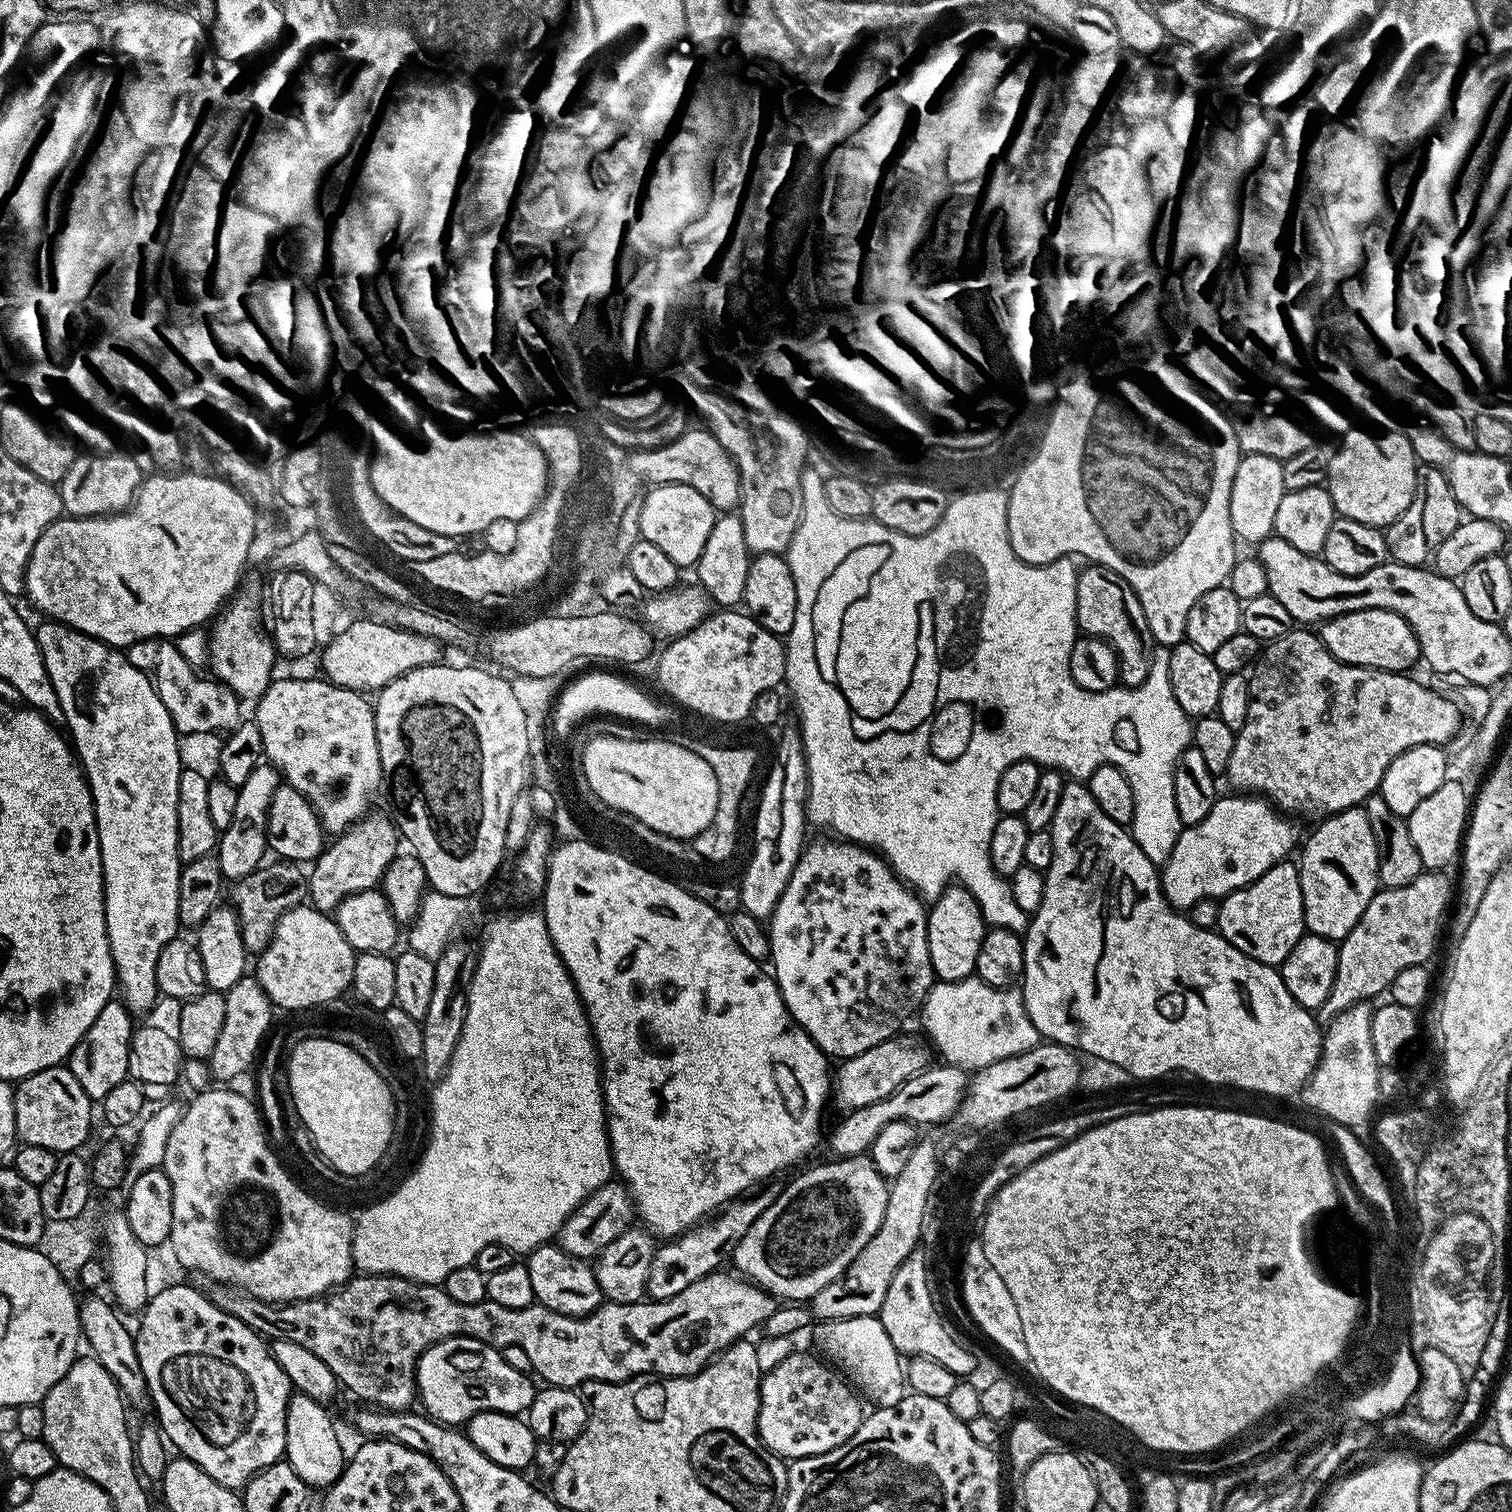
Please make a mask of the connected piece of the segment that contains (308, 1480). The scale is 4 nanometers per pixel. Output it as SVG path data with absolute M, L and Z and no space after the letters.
M294 1394L288 1400L286 1410L286 1463L302 1478L302 1482L313 1489L327 1489L336 1483L346 1463L346 1452L340 1445L340 1436L336 1433L336 1424L321 1401Z

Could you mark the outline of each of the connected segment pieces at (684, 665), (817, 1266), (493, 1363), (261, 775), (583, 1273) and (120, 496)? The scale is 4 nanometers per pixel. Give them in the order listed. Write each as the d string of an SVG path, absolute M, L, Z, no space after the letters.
M744 610L713 611L698 627L686 634L669 639L656 664L656 680L669 701L689 712L697 712L708 720L721 720L724 724L747 721L752 714L752 703L758 694L771 692L776 683L784 680L786 644L783 639L766 630Z
M871 1155L850 1156L847 1158L836 1158L831 1161L833 1164L816 1164L813 1168L808 1168L805 1172L800 1172L765 1208L764 1213L757 1218L754 1226L750 1226L750 1230L746 1230L746 1238L742 1238L742 1242L738 1242L735 1252L732 1253L731 1263L736 1263L735 1271L741 1277L747 1278L753 1284L757 1284L759 1288L764 1288L770 1295L779 1298L784 1302L808 1302L811 1301L814 1294L818 1294L818 1290L822 1290L826 1286L830 1286L830 1282L837 1280L843 1272L850 1266L850 1262L854 1262L854 1258L858 1258L858 1254L862 1254L862 1250L866 1246L866 1242L870 1242L870 1238L874 1238L874 1234L878 1230L878 1226L882 1226L882 1218L886 1214L886 1206L888 1205L888 1189L889 1181L879 1170L872 1164Z
M455 1336L446 1338L434 1346L430 1346L420 1355L416 1364L416 1390L418 1404L431 1419L439 1424L449 1426L464 1426L479 1412L511 1412L513 1414L527 1413L532 1400L538 1391L537 1385L532 1385L531 1375L514 1370L510 1362L504 1360L501 1349L492 1347L491 1344L482 1342L478 1338L469 1336Z
M261 762L254 770L254 774L250 774L250 778L246 778L246 782L239 785L238 806L234 806L234 819L230 821L230 826L223 829L218 836L220 869L225 881L241 880L249 876L255 868L261 867L265 859L264 852L266 853L268 848L264 827L270 810L270 798L274 798L274 790L280 787L281 783L280 773L271 764Z
M555 1243L542 1244L527 1253L526 1263L530 1270L530 1282L534 1286L536 1303L543 1308L567 1316L588 1316L605 1303L598 1286L595 1267L587 1260L579 1260L577 1256L563 1252Z
M91 450L73 455L66 474L58 482L64 512L68 516L110 516L123 512L131 505L140 486L142 471L140 464L132 456L113 450L93 452Z

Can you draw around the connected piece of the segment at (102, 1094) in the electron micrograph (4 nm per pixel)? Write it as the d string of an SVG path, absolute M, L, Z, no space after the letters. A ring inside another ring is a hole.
M119 999L109 1000L106 1006L102 1006L102 1011L98 1013L98 1018L86 1030L86 1034L74 1046L74 1050L69 1054L66 1066L78 1078L78 1086L86 1090L86 1094L93 1102L102 1102L118 1082L129 1079L130 1065L133 1063L132 1038L134 1025L132 1026L133 1013L127 1004Z

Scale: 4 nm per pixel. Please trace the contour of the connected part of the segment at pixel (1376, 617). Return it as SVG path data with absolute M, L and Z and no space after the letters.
M1371 608L1333 616L1319 625L1318 635L1326 650L1330 650L1330 654L1334 654L1334 658L1338 658L1344 664L1377 668L1383 672L1407 673L1408 667L1415 660L1421 659L1414 630L1410 630L1408 623L1390 610Z

